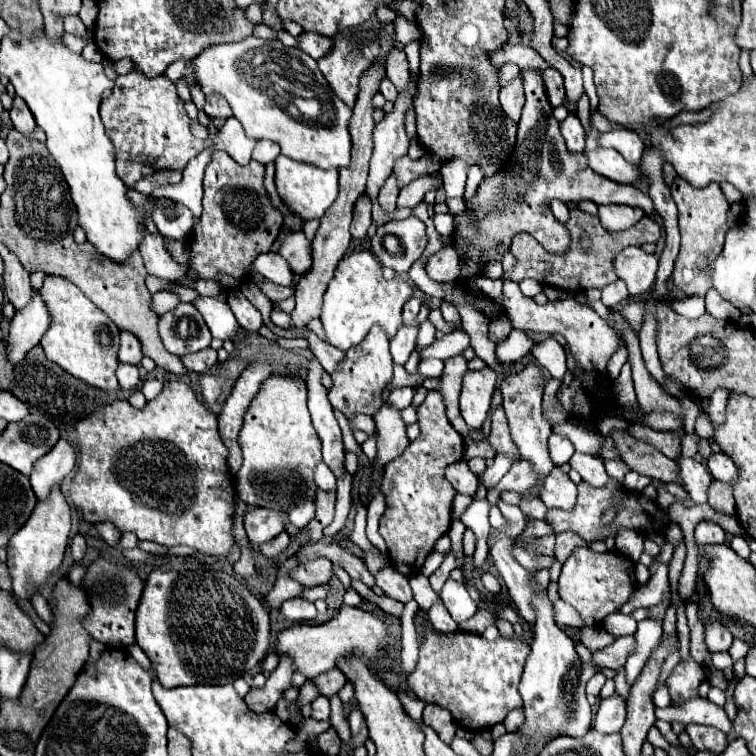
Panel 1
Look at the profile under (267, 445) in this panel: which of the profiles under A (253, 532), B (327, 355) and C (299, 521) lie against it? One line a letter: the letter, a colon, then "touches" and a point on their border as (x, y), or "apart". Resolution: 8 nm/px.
A: touches (271, 508)
B: apart
C: touches (300, 503)

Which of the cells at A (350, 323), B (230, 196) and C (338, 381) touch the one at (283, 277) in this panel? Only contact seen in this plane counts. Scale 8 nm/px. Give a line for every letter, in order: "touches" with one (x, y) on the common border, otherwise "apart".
A: apart
B: touches (255, 258)
C: apart

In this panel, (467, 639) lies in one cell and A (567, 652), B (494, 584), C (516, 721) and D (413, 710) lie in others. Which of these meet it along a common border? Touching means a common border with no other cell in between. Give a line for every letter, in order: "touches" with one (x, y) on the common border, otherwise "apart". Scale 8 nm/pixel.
A: touches (521, 676)
B: apart
C: touches (511, 710)
D: touches (421, 699)

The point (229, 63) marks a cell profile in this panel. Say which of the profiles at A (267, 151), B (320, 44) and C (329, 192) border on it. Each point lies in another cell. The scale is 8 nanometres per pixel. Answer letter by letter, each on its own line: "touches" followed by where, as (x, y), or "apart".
A: touches (271, 141)
B: touches (307, 53)
C: touches (308, 163)

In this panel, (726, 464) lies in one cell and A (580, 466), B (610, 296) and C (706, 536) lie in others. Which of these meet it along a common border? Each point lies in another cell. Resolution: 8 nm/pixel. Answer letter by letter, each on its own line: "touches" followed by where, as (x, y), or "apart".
A: apart
B: apart
C: apart

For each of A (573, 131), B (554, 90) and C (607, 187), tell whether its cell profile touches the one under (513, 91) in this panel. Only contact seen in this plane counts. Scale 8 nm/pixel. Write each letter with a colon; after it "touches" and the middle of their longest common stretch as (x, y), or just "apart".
A: apart
B: apart
C: touches (524, 98)

